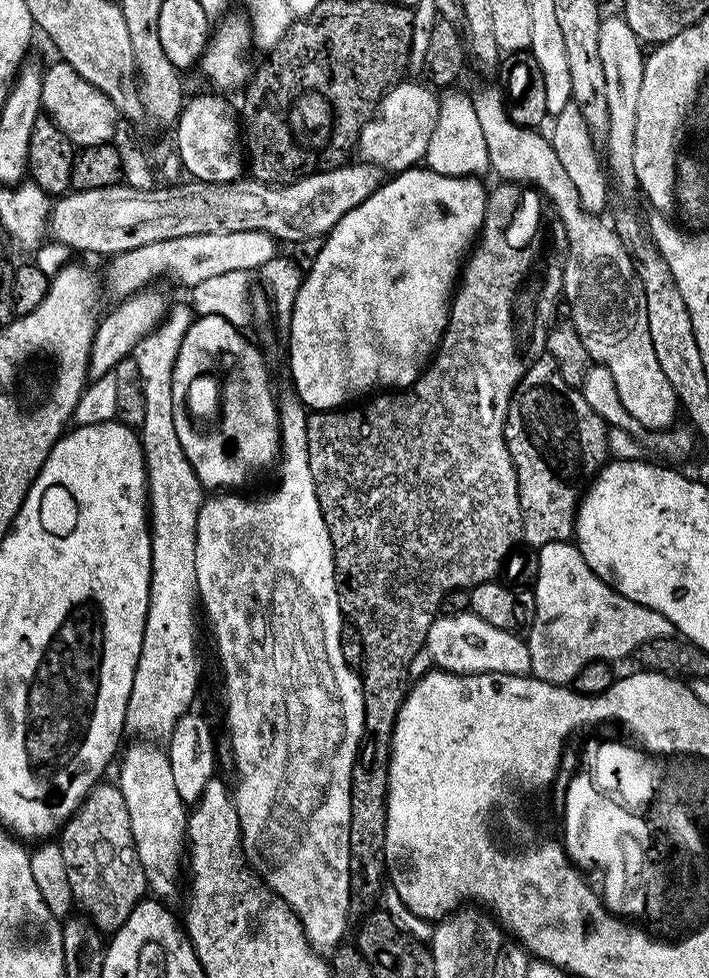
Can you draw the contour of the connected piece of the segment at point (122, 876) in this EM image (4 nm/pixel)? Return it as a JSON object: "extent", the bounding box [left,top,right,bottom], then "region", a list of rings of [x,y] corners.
{"extent":[58,783,149,934],"region":[[[108,783],[97,784],[80,803],[79,810],[60,829],[58,843],[66,861],[75,907],[101,932],[114,934],[126,922],[126,918],[130,918],[130,910],[145,899],[149,886],[142,862],[138,862],[126,798],[122,798],[119,786]]]}

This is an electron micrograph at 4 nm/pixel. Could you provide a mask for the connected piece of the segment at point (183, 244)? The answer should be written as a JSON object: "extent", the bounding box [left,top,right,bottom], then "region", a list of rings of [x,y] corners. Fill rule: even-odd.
{"extent":[106,231,277,299],"region":[[[264,231],[211,232],[152,242],[111,257],[111,263],[106,270],[106,290],[116,296],[115,299],[127,299],[149,287],[152,280],[162,275],[179,282],[188,290],[219,274],[257,271],[277,255],[276,248],[277,241]]]}

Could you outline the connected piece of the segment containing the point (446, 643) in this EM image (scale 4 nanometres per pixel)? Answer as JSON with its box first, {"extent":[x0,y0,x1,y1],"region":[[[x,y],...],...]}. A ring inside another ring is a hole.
{"extent":[426,610,532,676],"region":[[[471,610],[459,612],[457,616],[437,615],[428,631],[426,649],[439,671],[456,672],[459,676],[487,672],[528,676],[532,671],[527,643],[517,633],[498,630],[498,626],[482,622],[482,618],[475,616]]]}

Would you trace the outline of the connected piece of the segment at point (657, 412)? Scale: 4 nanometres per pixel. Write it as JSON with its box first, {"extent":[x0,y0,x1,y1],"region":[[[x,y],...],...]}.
{"extent":[472,87,682,430],"region":[[[499,87],[496,88],[484,88],[480,93],[475,93],[472,96],[472,105],[474,106],[474,114],[478,114],[478,123],[482,126],[482,138],[486,138],[486,154],[488,155],[488,167],[494,173],[497,172],[500,175],[501,181],[510,184],[523,184],[529,188],[535,188],[536,191],[541,192],[544,199],[551,204],[552,208],[556,212],[556,219],[559,220],[562,227],[566,230],[566,238],[568,239],[568,257],[564,260],[564,286],[562,289],[563,299],[568,300],[568,304],[572,307],[572,316],[570,316],[570,322],[574,326],[574,330],[578,334],[578,338],[582,338],[582,346],[586,346],[586,354],[588,355],[589,361],[595,362],[596,360],[600,364],[604,364],[604,368],[608,371],[608,376],[612,379],[612,386],[616,390],[616,396],[620,399],[620,404],[624,407],[622,410],[624,416],[630,418],[638,418],[638,422],[642,422],[644,428],[651,428],[653,430],[659,430],[662,428],[673,427],[677,423],[676,415],[681,415],[682,409],[679,400],[677,400],[674,390],[670,386],[670,378],[666,378],[666,374],[662,374],[662,366],[658,366],[658,358],[654,355],[654,342],[650,342],[650,326],[646,322],[646,294],[642,290],[642,282],[638,278],[636,273],[636,267],[634,262],[630,258],[630,254],[626,254],[624,244],[620,240],[620,236],[616,233],[615,227],[611,223],[603,224],[600,221],[599,215],[588,212],[582,206],[582,202],[578,198],[578,190],[575,189],[574,185],[571,184],[570,178],[566,175],[566,170],[562,170],[562,162],[558,162],[558,154],[554,154],[554,146],[552,145],[551,139],[547,135],[543,136],[543,131],[540,130],[529,130],[522,128],[512,121],[510,114],[508,113],[508,105],[506,103],[506,97]]]}

